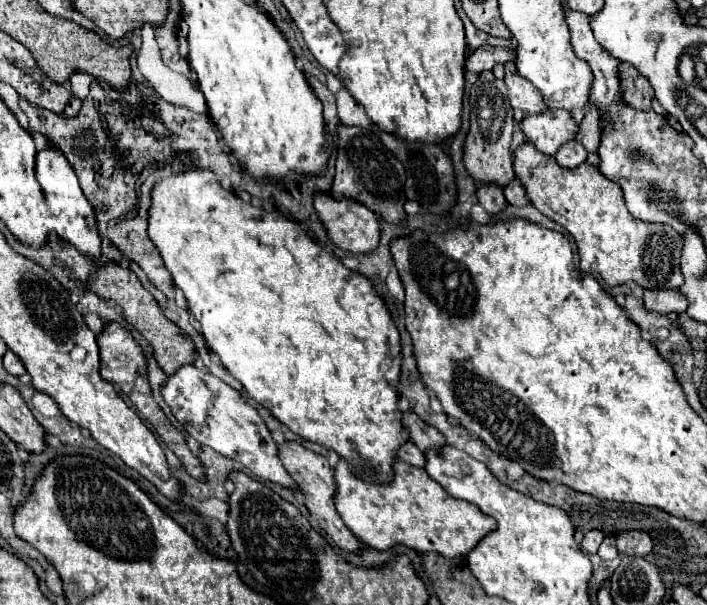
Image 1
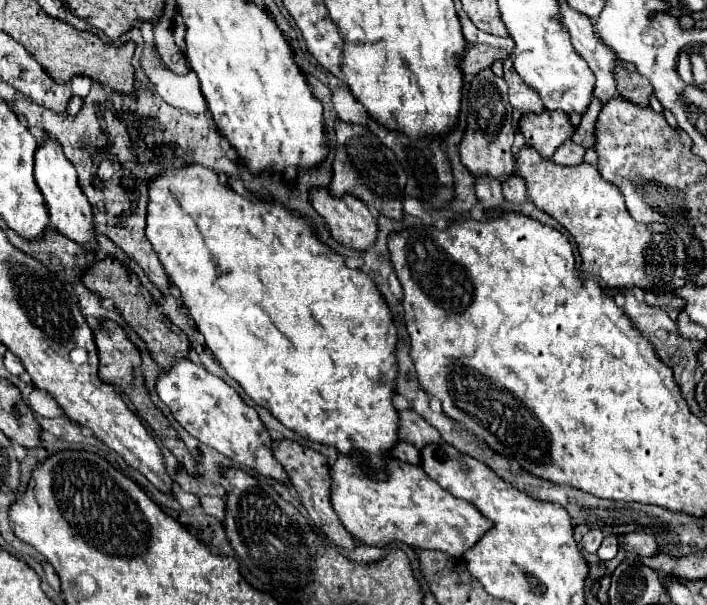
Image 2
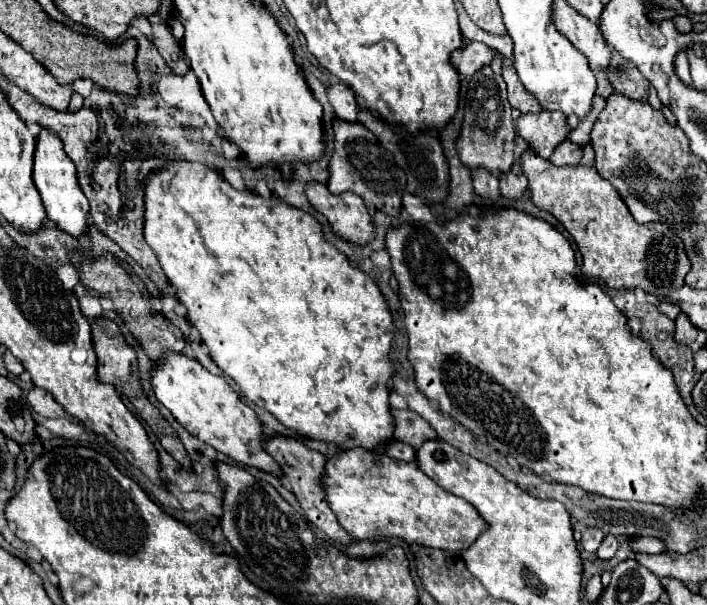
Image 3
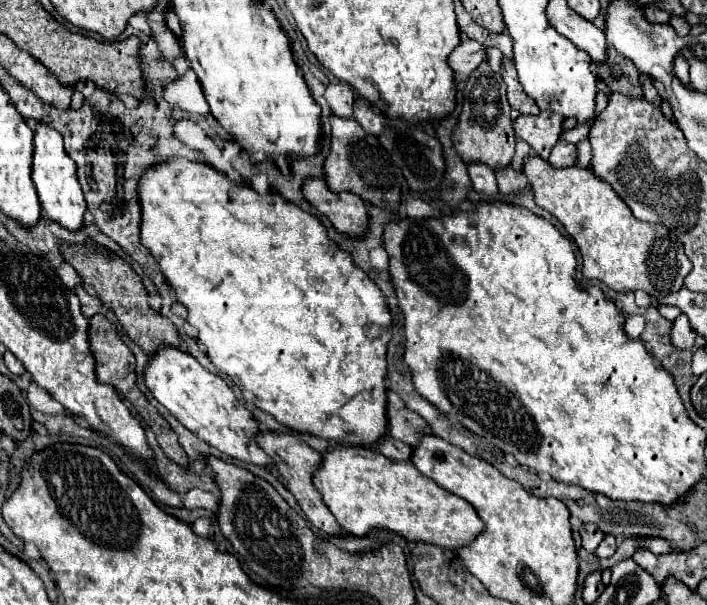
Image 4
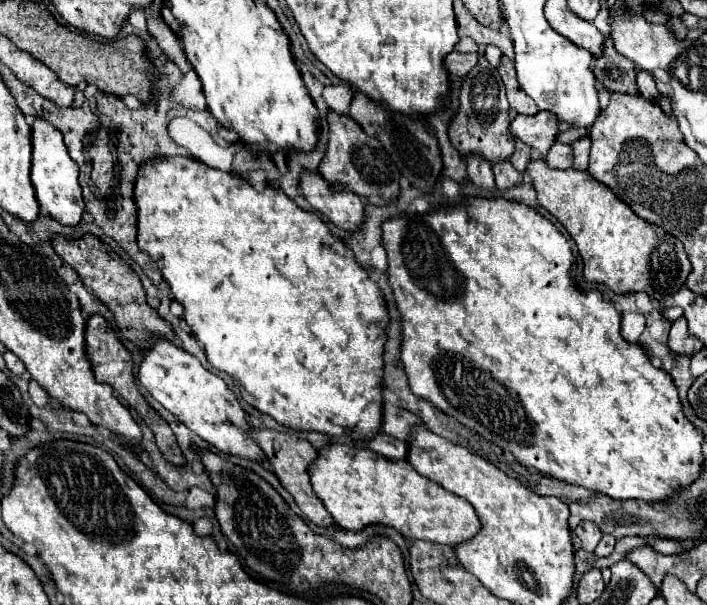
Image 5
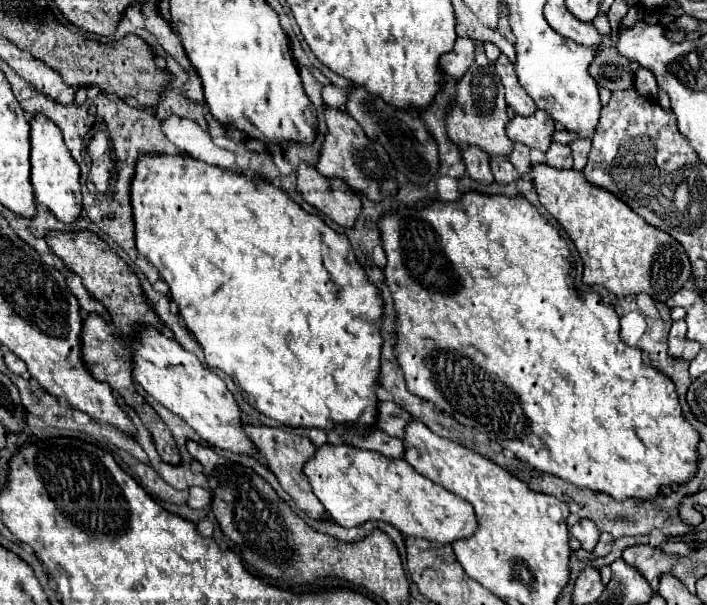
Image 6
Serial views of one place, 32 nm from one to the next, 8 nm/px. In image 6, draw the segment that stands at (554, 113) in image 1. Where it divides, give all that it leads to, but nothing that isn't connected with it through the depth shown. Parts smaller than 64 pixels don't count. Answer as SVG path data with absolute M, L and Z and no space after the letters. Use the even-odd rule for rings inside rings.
M536 110L532 116L514 116L508 122L506 132L512 142L546 152L554 134L554 120L544 110Z

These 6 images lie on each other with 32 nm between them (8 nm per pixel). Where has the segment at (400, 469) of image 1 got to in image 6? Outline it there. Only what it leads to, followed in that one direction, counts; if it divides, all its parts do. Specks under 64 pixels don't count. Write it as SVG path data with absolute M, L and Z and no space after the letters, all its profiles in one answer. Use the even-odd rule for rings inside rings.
M322 444L304 464L304 474L330 518L344 528L358 526L366 520L384 520L406 536L440 544L466 538L476 530L476 516L466 500L434 484L402 458L392 460L380 456L380 452L360 450L348 444Z

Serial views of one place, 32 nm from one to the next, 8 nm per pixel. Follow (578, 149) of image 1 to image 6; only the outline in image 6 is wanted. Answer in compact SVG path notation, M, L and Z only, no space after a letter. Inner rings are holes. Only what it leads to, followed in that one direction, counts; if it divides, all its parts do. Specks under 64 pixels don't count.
M552 144L546 152L546 164L554 168L572 168L572 152L570 146Z

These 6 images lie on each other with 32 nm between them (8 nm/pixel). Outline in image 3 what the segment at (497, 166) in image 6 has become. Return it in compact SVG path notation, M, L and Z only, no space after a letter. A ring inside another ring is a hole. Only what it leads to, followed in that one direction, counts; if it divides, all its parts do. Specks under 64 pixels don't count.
M506 172L504 176L498 176L498 180L500 180L500 192L506 198L522 198L528 188L526 176L518 176L514 172Z

